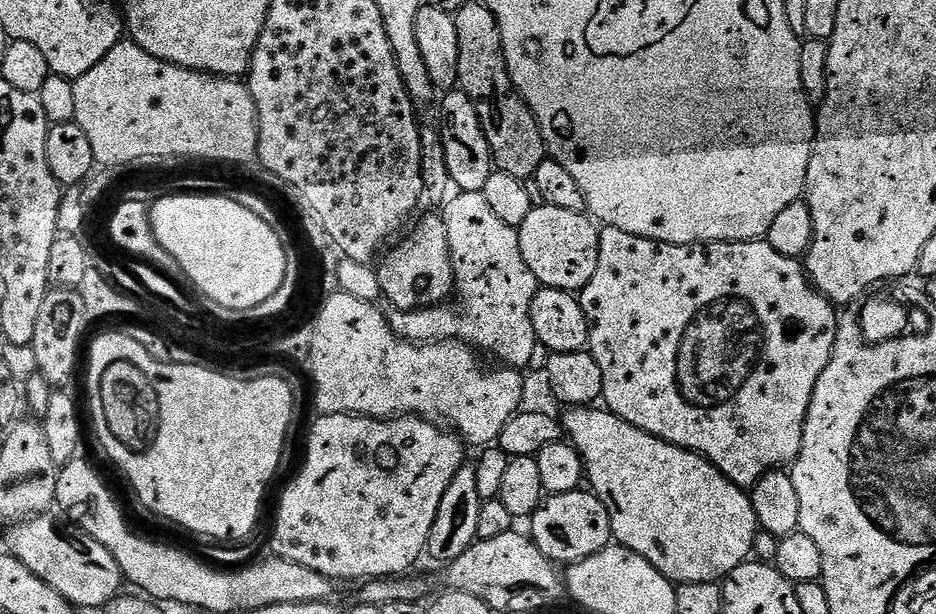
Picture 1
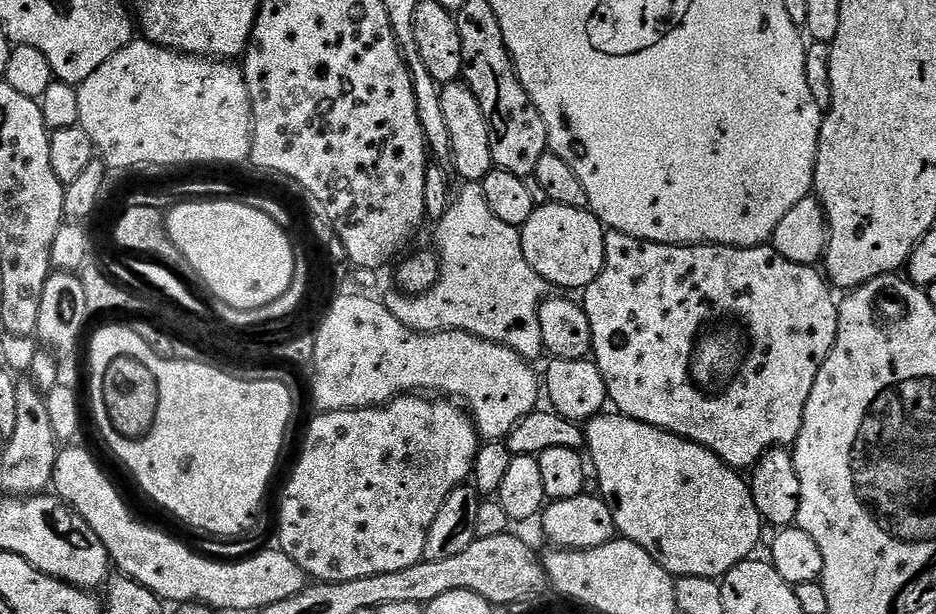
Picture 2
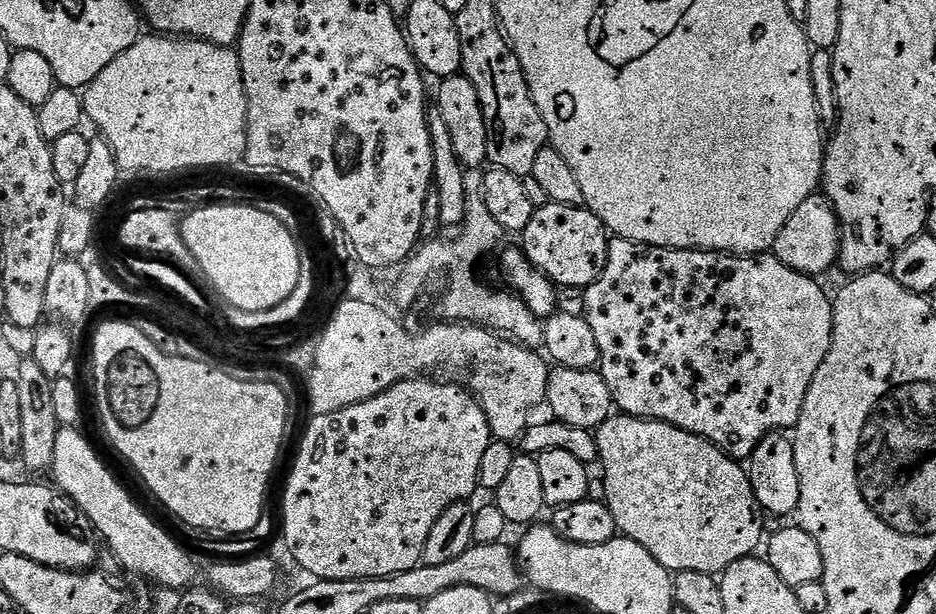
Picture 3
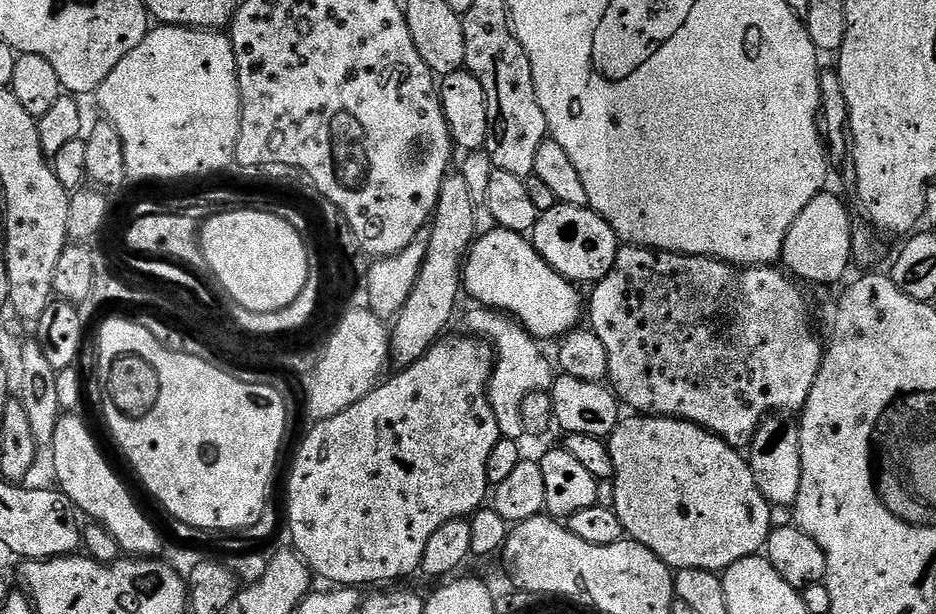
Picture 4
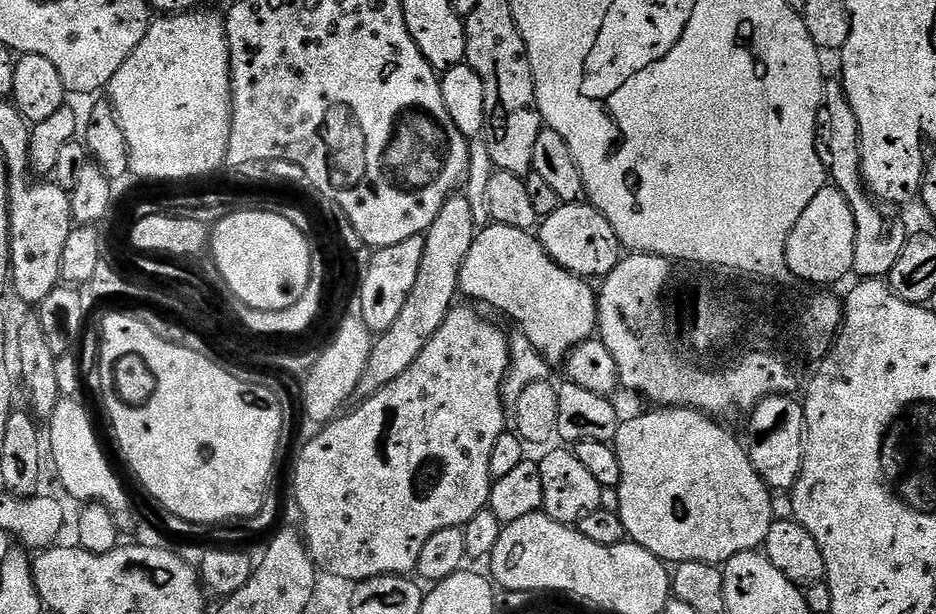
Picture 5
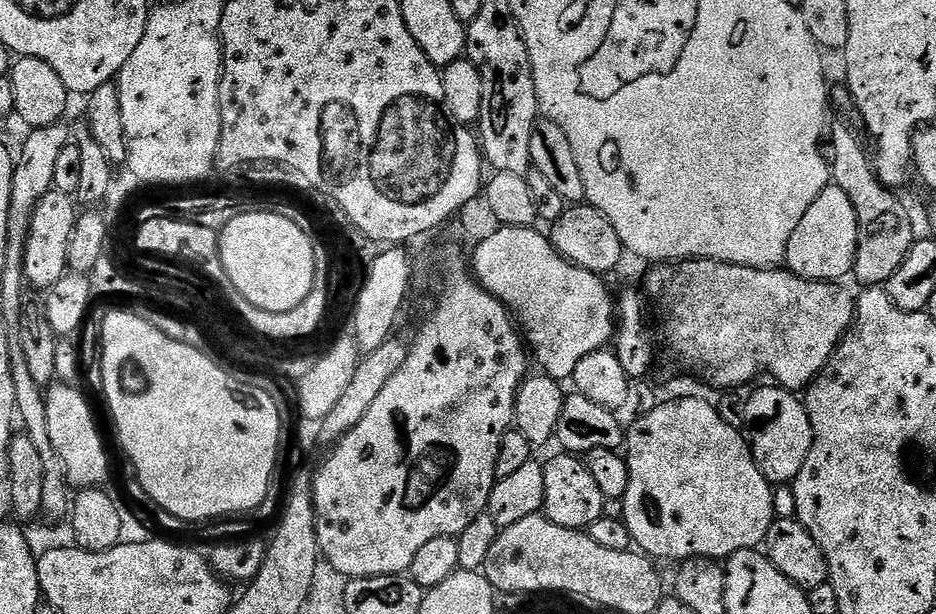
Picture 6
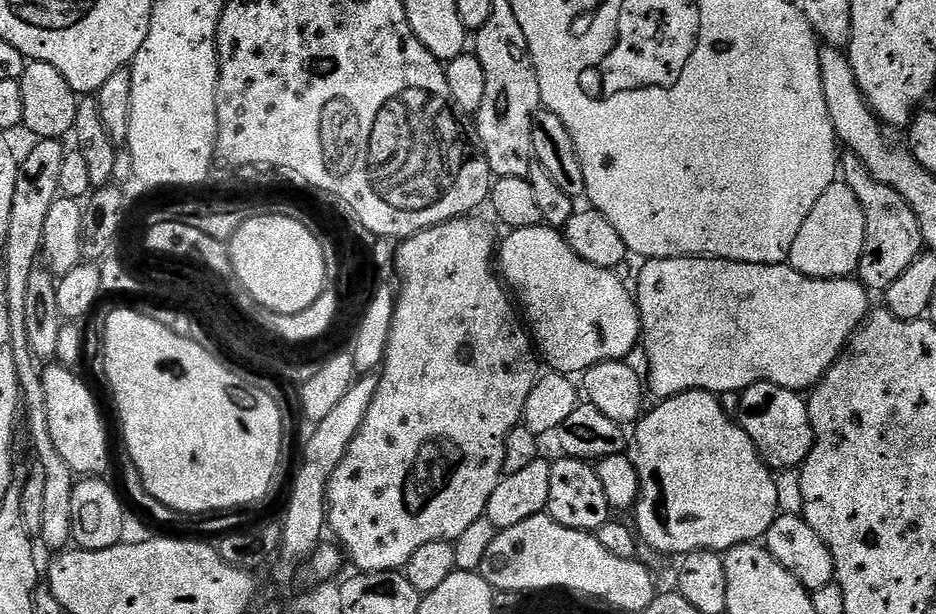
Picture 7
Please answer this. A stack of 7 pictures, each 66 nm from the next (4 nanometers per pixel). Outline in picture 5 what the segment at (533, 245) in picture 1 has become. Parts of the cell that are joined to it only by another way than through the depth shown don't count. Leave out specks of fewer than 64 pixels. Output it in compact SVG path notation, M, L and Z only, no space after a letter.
M561 204L554 214L543 217L538 224L540 245L554 258L559 268L565 268L576 276L585 278L603 278L614 270L614 266L622 258L622 245L614 234L614 226L602 218L602 214L591 204Z

